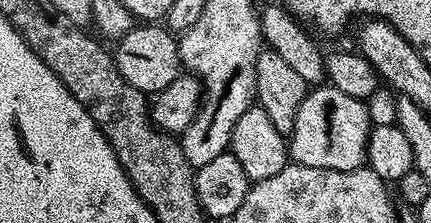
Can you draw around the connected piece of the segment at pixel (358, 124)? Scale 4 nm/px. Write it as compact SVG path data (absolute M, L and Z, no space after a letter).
M331 86L313 87L302 98L294 130L287 137L291 163L330 170L363 168L368 159L368 133L373 127L365 101L350 98L350 94L342 94L342 90Z

